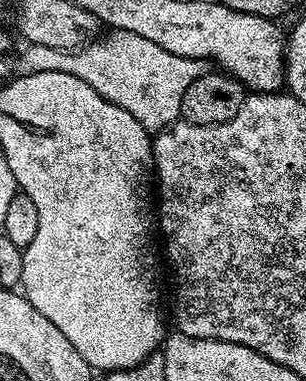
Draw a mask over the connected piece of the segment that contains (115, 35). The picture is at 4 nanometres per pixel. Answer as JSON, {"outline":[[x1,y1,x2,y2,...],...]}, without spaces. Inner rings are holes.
{"outline":[[110,30,107,35,107,38,99,37,80,50,57,50,56,48,27,45,26,51,18,58,18,66,16,62,17,73,68,72,84,80,84,84,96,88,96,92,100,92,104,100,124,108,124,112,132,112,132,116,136,116,136,120,140,120,140,124,144,124,146,130,157,132,165,130,167,126,173,126,182,117,182,101,188,84,192,84,192,80,200,76,211,73,211,63,205,58,172,56,172,52,164,52,160,44,152,44,152,40,144,40,144,36,136,36,136,32]]}

